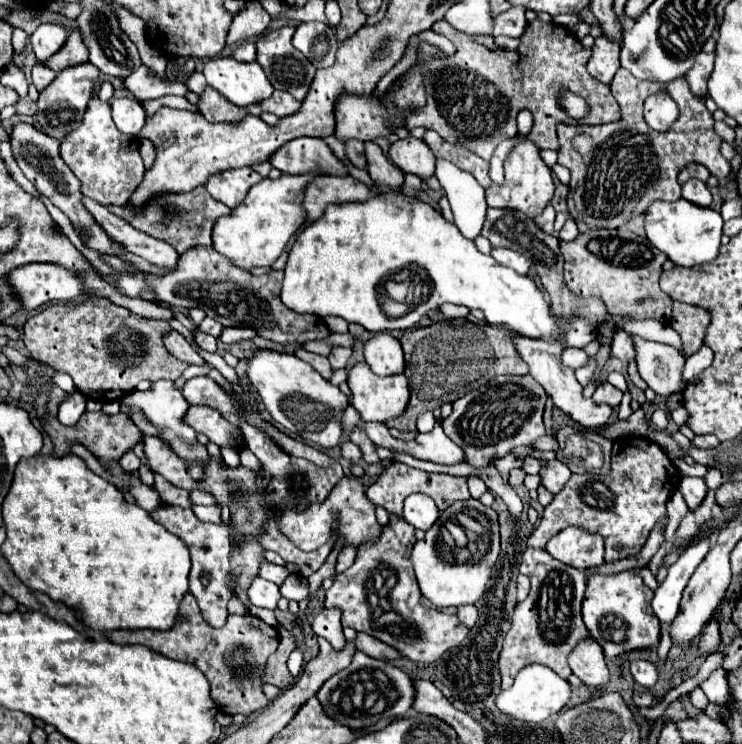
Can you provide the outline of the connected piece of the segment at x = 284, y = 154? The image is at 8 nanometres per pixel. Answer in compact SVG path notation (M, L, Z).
M296 138L286 146L280 146L272 156L270 164L284 174L336 174L346 176L346 166L332 154L322 138Z

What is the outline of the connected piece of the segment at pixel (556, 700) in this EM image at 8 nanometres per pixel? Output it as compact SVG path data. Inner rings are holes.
M530 664L520 670L520 674L514 678L514 684L508 690L504 690L496 696L496 708L514 720L538 724L538 722L546 720L548 716L558 714L566 706L570 694L572 694L570 684L566 680L562 680L556 672L552 672L550 668L546 668L542 664Z

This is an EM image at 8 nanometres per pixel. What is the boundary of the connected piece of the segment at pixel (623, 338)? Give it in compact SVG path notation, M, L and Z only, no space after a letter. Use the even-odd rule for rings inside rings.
M617 330L611 344L612 358L634 358L631 335L623 330Z

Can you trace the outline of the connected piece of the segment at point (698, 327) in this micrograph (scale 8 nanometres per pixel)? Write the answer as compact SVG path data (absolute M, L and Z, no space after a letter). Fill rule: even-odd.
M672 302L672 328L682 338L682 356L688 358L694 352L700 350L704 332L710 324L710 312L702 310L700 306L684 304L684 302Z

